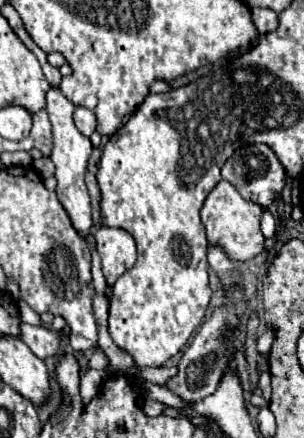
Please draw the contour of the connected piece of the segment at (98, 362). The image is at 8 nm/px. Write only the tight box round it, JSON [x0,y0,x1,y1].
[87,348,110,368]

